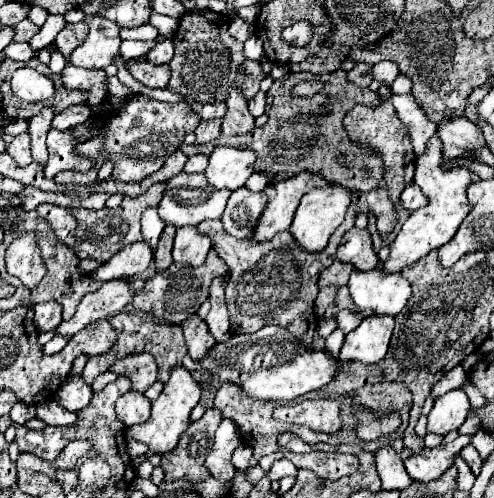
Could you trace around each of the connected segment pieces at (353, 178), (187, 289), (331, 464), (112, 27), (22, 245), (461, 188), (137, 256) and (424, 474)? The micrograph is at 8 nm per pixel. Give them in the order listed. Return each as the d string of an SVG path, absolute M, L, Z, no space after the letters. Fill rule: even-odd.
M338 70L332 74L322 74L318 78L324 78L324 88L320 92L316 92L316 96L310 98L296 98L292 94L294 84L314 78L310 74L300 74L300 72L288 72L286 76L274 80L272 88L266 92L266 114L268 114L268 122L262 128L254 128L250 134L246 136L220 136L214 142L208 144L188 145L180 144L180 150L186 156L195 154L206 154L210 156L212 150L217 146L236 146L236 148L252 148L256 150L258 158L254 164L254 170L260 174L266 174L270 178L270 182L280 182L286 180L290 176L300 174L302 170L312 170L312 172L320 172L328 182L332 184L344 184L346 188L352 190L374 190L378 186L378 182L382 180L384 174L384 164L380 164L378 156L372 156L370 152L364 152L362 146L356 146L344 126L342 120L346 116L348 110L354 108L354 104L358 100L354 100L354 92L360 98L360 90L356 84L348 82L346 72ZM344 154L348 156L348 164L340 164L338 156ZM368 168L368 176L366 170Z
M210 250L206 256L206 262L198 268L174 262L174 264L170 264L170 268L166 272L154 272L146 280L144 288L134 294L134 308L138 308L140 312L144 312L148 316L166 318L172 324L182 324L188 316L196 314L200 304L208 298L208 288L210 288L212 280L224 278L224 276L228 276L228 266L216 254L216 250Z
M284 452L284 456L296 468L308 468L322 478L338 480L346 474L354 474L358 470L358 458L354 454L340 454L340 452L310 452L310 454L292 454Z
M101 16L88 18L90 34L82 46L78 46L72 56L70 64L80 68L104 70L118 58L120 50L120 28L114 23L108 23Z
M34 232L18 236L6 250L8 272L18 276L28 288L36 288L44 278L44 262L38 248L38 238Z
M434 134L426 144L426 152L416 158L416 174L414 174L414 182L428 196L430 204L412 212L410 218L402 224L402 230L398 232L396 240L390 244L390 258L382 266L384 272L400 272L404 266L410 266L416 260L424 258L430 250L440 248L446 242L450 242L454 238L454 234L458 232L464 216L468 216L468 212L472 210L472 204L466 196L466 190L474 182L476 174L466 170L466 168L442 172L440 162L442 162L440 138Z
M134 242L128 248L116 252L106 264L102 264L96 272L92 272L92 276L102 282L114 280L118 276L134 276L144 272L150 260L152 260L150 246L144 242Z
M458 436L454 442L446 442L436 448L424 448L420 454L406 458L404 466L416 482L432 482L454 464L458 452L470 442L472 436Z

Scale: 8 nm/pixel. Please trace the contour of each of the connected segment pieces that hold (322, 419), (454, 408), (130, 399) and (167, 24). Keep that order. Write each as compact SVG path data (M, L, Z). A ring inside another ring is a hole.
M320 398L320 400L304 400L294 406L278 406L274 410L274 418L278 422L288 422L288 424L304 424L310 426L318 432L338 432L342 430L342 420L340 420L340 404L332 398Z
M462 388L440 396L434 402L434 408L428 416L428 432L444 436L450 430L458 430L466 420L468 408L470 408L470 402Z
M126 392L116 402L116 414L126 428L142 424L150 416L150 400L140 392Z
M152 12L150 24L156 26L160 30L160 34L168 34L168 36L172 36L176 32L176 28L178 28L176 18L168 18L168 16L162 16L162 14L156 14L156 12Z

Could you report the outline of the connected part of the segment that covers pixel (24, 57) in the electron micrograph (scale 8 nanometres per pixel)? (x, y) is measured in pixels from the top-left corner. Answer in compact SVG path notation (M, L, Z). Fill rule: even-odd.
M12 42L8 48L4 48L2 50L8 58L12 58L12 60L20 60L20 62L28 62L28 60L32 60L34 56L38 56L38 50L32 50L30 48L30 44L16 44L16 42Z

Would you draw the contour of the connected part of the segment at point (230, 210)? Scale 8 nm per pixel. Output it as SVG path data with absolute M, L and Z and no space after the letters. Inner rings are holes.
M248 188L234 190L222 214L224 230L236 240L250 240L266 204L268 198L264 192L250 192Z

